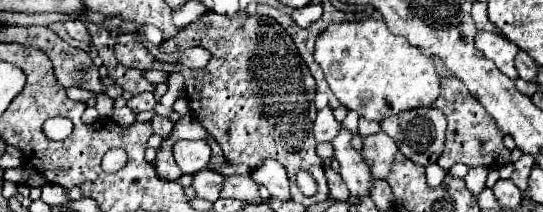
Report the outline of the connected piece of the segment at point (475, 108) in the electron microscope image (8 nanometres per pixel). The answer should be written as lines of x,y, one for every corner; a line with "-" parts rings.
456,77
442,79
442,93
436,99
434,107
440,109
448,121
444,153
438,159
438,165
442,169
450,169
454,163
464,163
468,167
484,165
484,167
500,169
502,165
510,163
510,151
502,143
504,135
498,133
494,119
486,113
486,109
482,109
482,105
478,105
478,101
474,101
474,97
470,97
462,81
458,81

